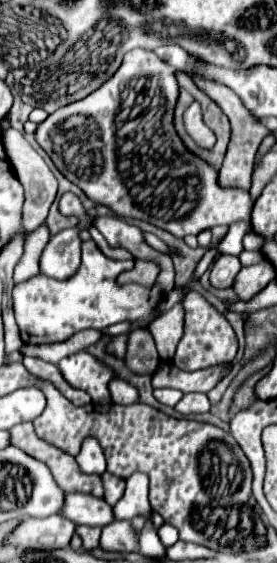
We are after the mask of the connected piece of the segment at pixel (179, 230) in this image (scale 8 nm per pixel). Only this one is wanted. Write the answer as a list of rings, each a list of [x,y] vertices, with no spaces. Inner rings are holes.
[[[130,50],[124,56],[122,66],[116,70],[116,74],[106,80],[98,90],[88,94],[84,100],[72,102],[50,114],[38,126],[36,140],[52,158],[54,166],[92,202],[108,206],[118,216],[146,220],[158,228],[172,232],[178,238],[184,238],[188,234],[198,236],[200,232],[220,224],[230,226],[236,220],[250,220],[254,202],[244,190],[220,188],[218,172],[182,144],[174,128],[174,108],[178,100],[176,74],[178,70],[162,62],[152,50]],[[118,94],[122,94],[122,106],[126,106],[126,114],[118,114]],[[162,94],[166,94],[166,106],[170,106],[170,114],[130,114],[134,106],[150,106],[150,102],[162,102]]]

